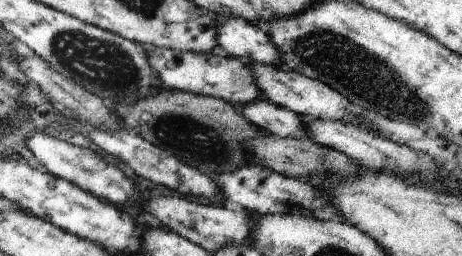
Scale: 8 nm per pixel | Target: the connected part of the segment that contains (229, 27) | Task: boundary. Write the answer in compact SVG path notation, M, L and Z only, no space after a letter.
M217 17L219 38L218 51L229 57L242 59L250 64L261 63L265 66L285 68L282 53L273 44L272 38L243 18Z

